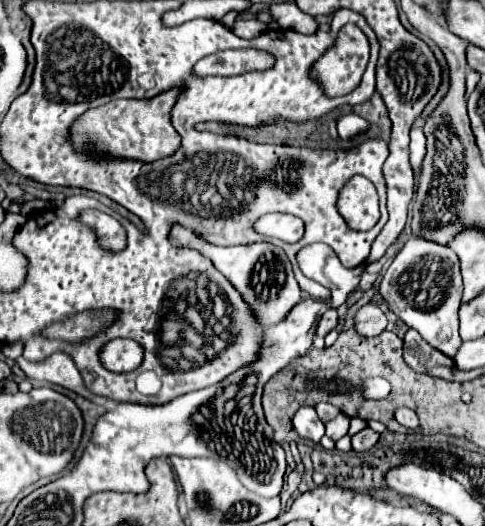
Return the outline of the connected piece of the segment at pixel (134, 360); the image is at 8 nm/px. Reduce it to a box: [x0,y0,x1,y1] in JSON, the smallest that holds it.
[100,338,142,372]

